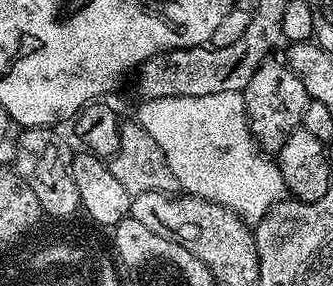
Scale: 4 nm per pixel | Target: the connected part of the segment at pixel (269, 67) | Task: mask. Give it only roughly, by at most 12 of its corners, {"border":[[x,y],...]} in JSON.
{"border":[[271,58],[241,93],[261,151],[277,154],[311,101]]}

